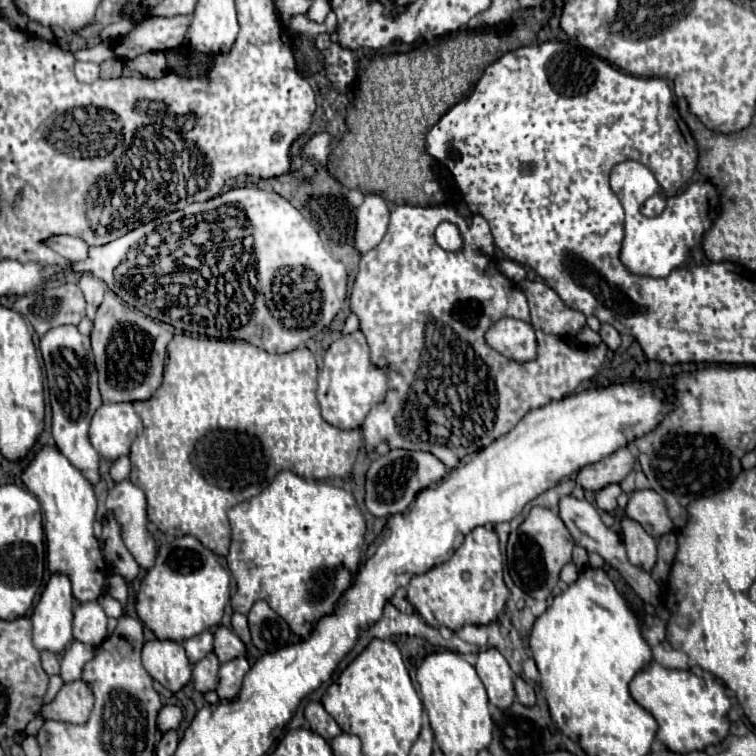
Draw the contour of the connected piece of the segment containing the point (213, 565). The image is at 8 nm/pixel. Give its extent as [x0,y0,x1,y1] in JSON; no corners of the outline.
[134,536,230,642]

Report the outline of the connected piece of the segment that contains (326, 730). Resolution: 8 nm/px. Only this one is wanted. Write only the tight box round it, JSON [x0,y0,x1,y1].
[304,702,342,742]

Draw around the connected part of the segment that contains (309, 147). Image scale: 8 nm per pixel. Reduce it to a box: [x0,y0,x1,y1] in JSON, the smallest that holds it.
[302,134,332,164]

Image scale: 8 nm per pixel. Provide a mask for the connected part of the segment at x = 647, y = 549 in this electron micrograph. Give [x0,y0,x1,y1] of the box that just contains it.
[622,518,656,572]

